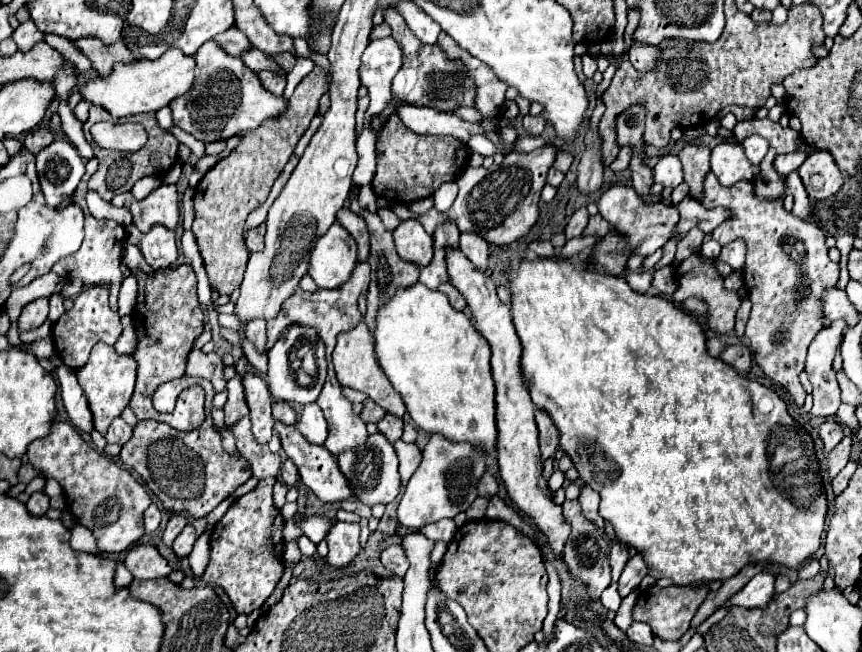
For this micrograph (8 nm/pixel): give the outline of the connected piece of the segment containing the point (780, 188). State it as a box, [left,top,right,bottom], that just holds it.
[754,149,786,199]

